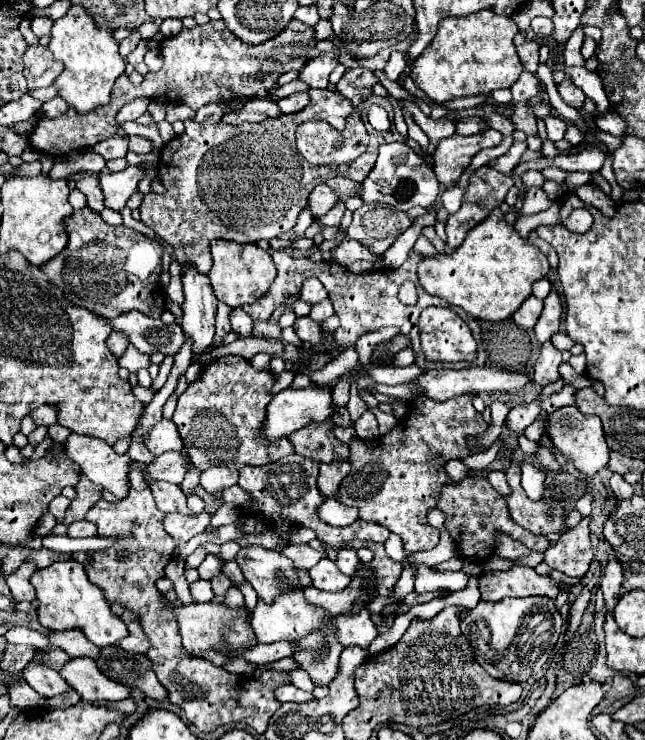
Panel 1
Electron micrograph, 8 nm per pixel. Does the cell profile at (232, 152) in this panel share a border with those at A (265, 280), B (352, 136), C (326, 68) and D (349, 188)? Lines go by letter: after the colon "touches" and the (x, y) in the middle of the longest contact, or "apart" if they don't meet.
A: touches (227, 240)
B: touches (333, 128)
C: touches (318, 88)
D: touches (351, 179)

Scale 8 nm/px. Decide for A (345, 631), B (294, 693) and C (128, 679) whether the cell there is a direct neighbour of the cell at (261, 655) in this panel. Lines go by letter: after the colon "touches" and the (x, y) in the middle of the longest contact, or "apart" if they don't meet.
A: apart
B: apart
C: apart

